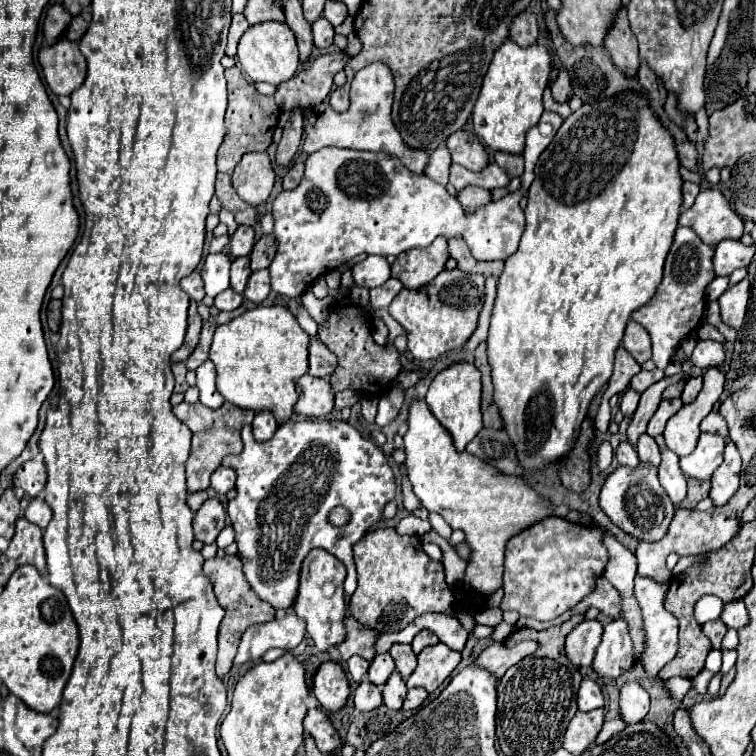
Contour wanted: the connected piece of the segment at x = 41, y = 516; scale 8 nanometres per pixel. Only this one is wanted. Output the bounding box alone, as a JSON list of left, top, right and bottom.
[24,498,52,530]

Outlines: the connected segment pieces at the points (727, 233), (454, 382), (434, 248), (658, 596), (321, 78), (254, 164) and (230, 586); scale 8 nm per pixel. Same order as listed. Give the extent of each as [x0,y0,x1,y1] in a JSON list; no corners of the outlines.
[[680,190,744,246],[426,362,484,452],[392,238,448,290],[634,576,678,676],[274,52,348,110],[232,152,274,206],[204,556,274,678]]

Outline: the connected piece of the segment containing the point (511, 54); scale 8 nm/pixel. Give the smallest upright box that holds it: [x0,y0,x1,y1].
[472,40,552,154]

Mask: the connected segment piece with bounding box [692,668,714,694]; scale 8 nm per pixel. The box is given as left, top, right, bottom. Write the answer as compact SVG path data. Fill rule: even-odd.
M704 668L704 670L692 680L692 688L696 688L698 694L706 694L706 692L708 692L708 682L712 680L712 676L714 676L714 674Z

